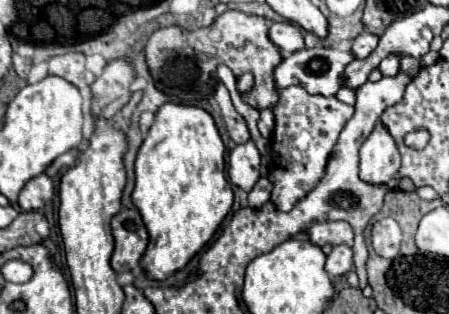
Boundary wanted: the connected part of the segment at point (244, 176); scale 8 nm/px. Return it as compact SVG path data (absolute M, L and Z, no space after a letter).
M253 141L237 145L229 153L229 181L249 193L259 179L259 163L261 157Z

